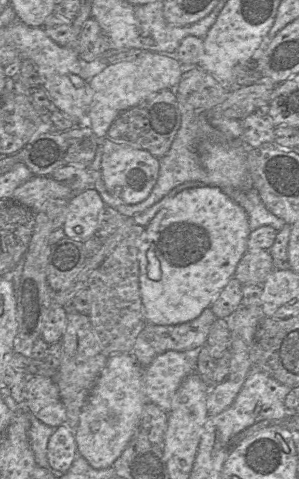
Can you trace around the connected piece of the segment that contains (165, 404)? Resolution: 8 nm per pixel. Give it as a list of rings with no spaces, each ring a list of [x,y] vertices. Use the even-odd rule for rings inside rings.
[[[169,350],[156,356],[144,370],[148,401],[170,412],[176,392],[193,372],[195,357],[192,352]]]

